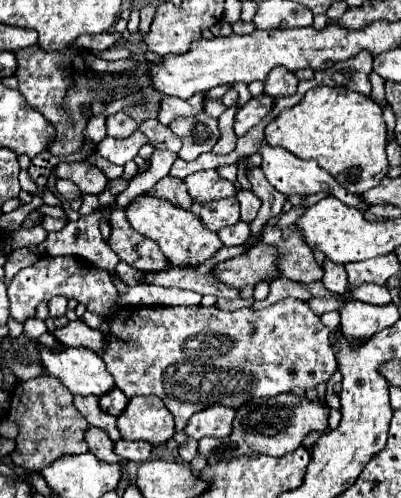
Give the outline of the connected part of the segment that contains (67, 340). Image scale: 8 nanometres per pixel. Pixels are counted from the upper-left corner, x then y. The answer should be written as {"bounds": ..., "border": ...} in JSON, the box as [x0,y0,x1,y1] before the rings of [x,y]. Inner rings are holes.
{"bounds":[52,319,104,353],"border":[[[80,319],[70,321],[64,327],[56,327],[52,331],[52,335],[66,347],[86,347],[86,349],[92,349],[96,353],[100,353],[102,345],[104,345],[104,333],[90,329]]]}

